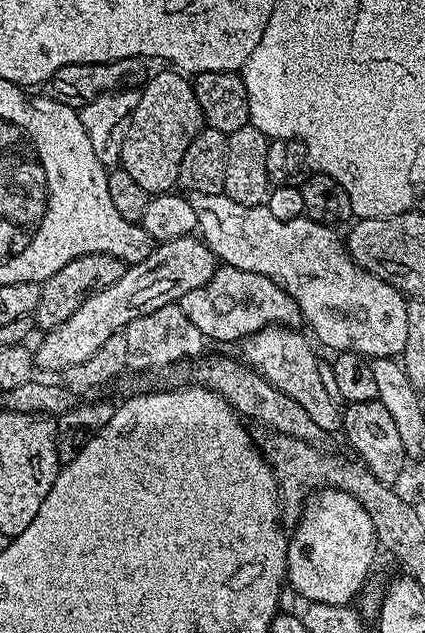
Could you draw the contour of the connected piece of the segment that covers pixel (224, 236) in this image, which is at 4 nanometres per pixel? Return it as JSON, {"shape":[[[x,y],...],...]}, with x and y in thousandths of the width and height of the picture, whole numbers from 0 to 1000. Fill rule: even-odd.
{"shape":[[[529,303],[520,306],[447,306],[452,329],[461,329],[466,363],[504,406],[529,419],[553,420],[574,430],[602,430],[638,442],[682,463],[706,487],[718,513],[739,520],[736,532],[760,540],[784,556],[831,556],[864,569],[922,566],[944,561],[960,539],[958,472],[922,449],[894,442],[875,430],[847,423],[824,408],[807,378],[795,376],[786,357],[736,351],[718,341],[696,348],[649,348],[619,322],[576,325],[555,322]]]}

